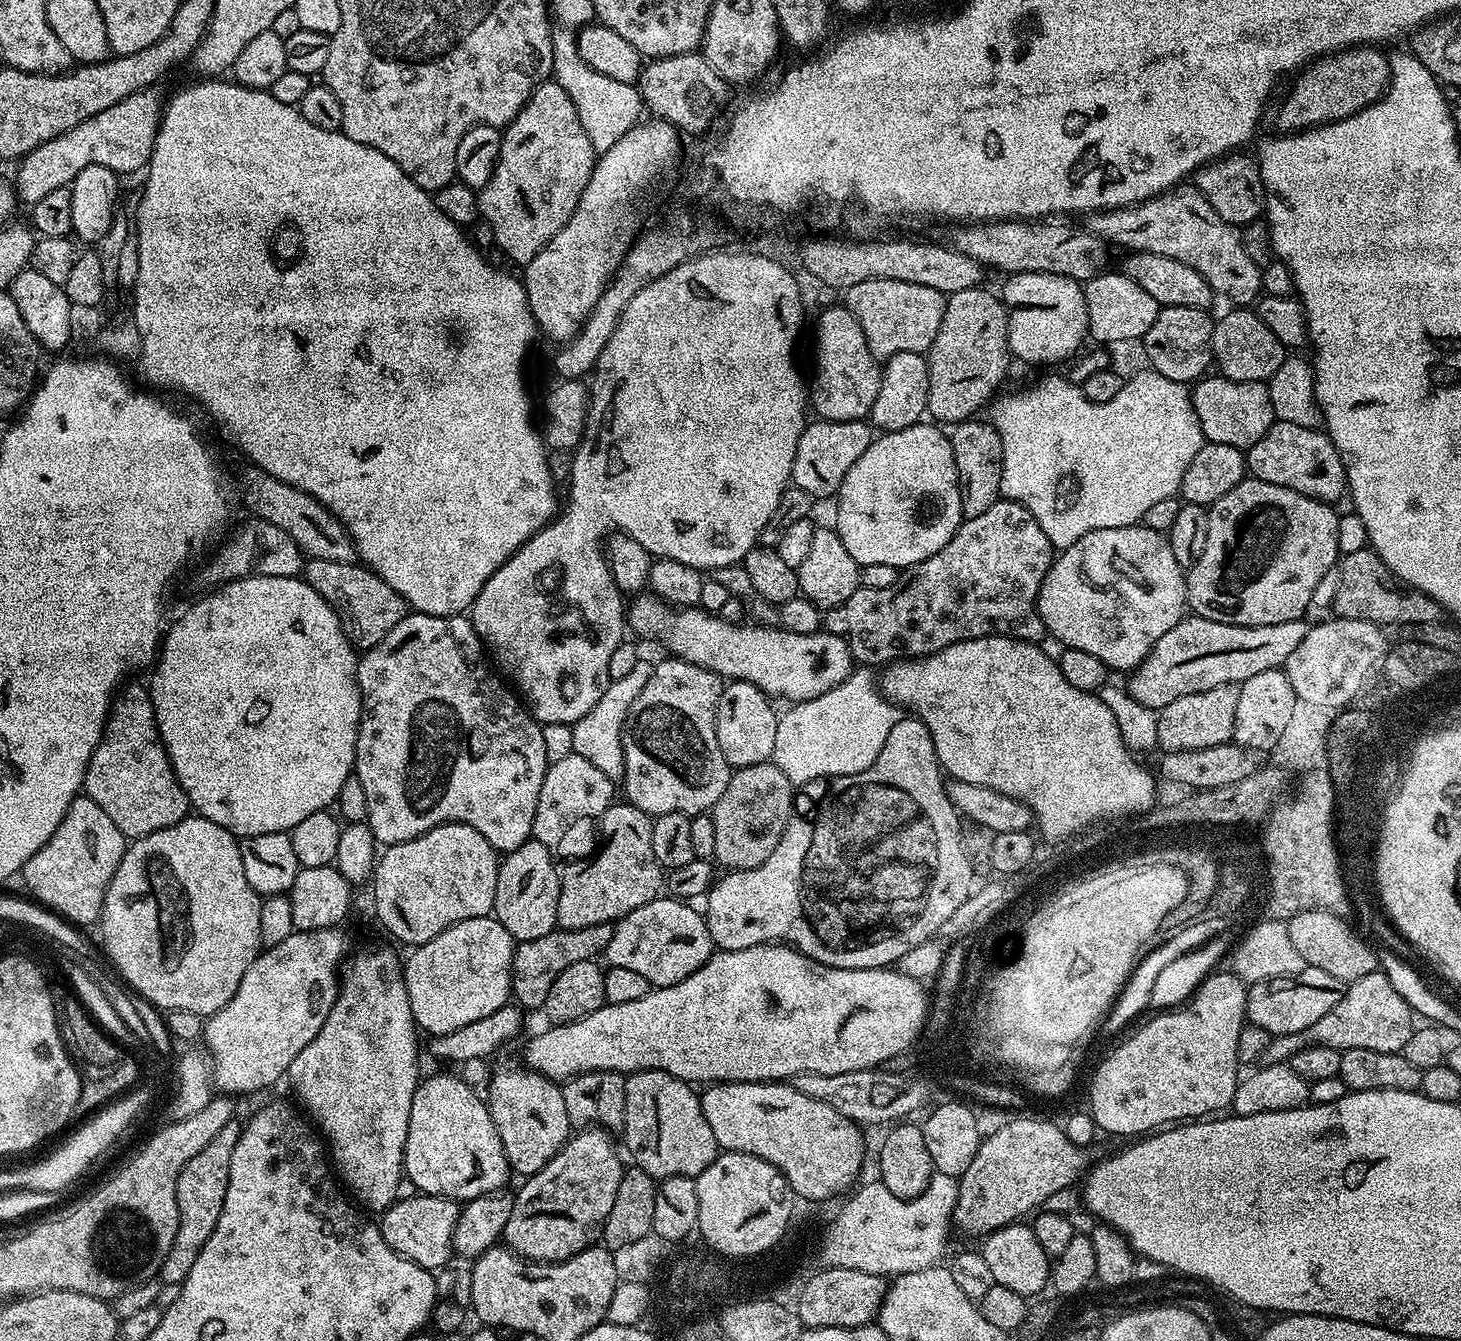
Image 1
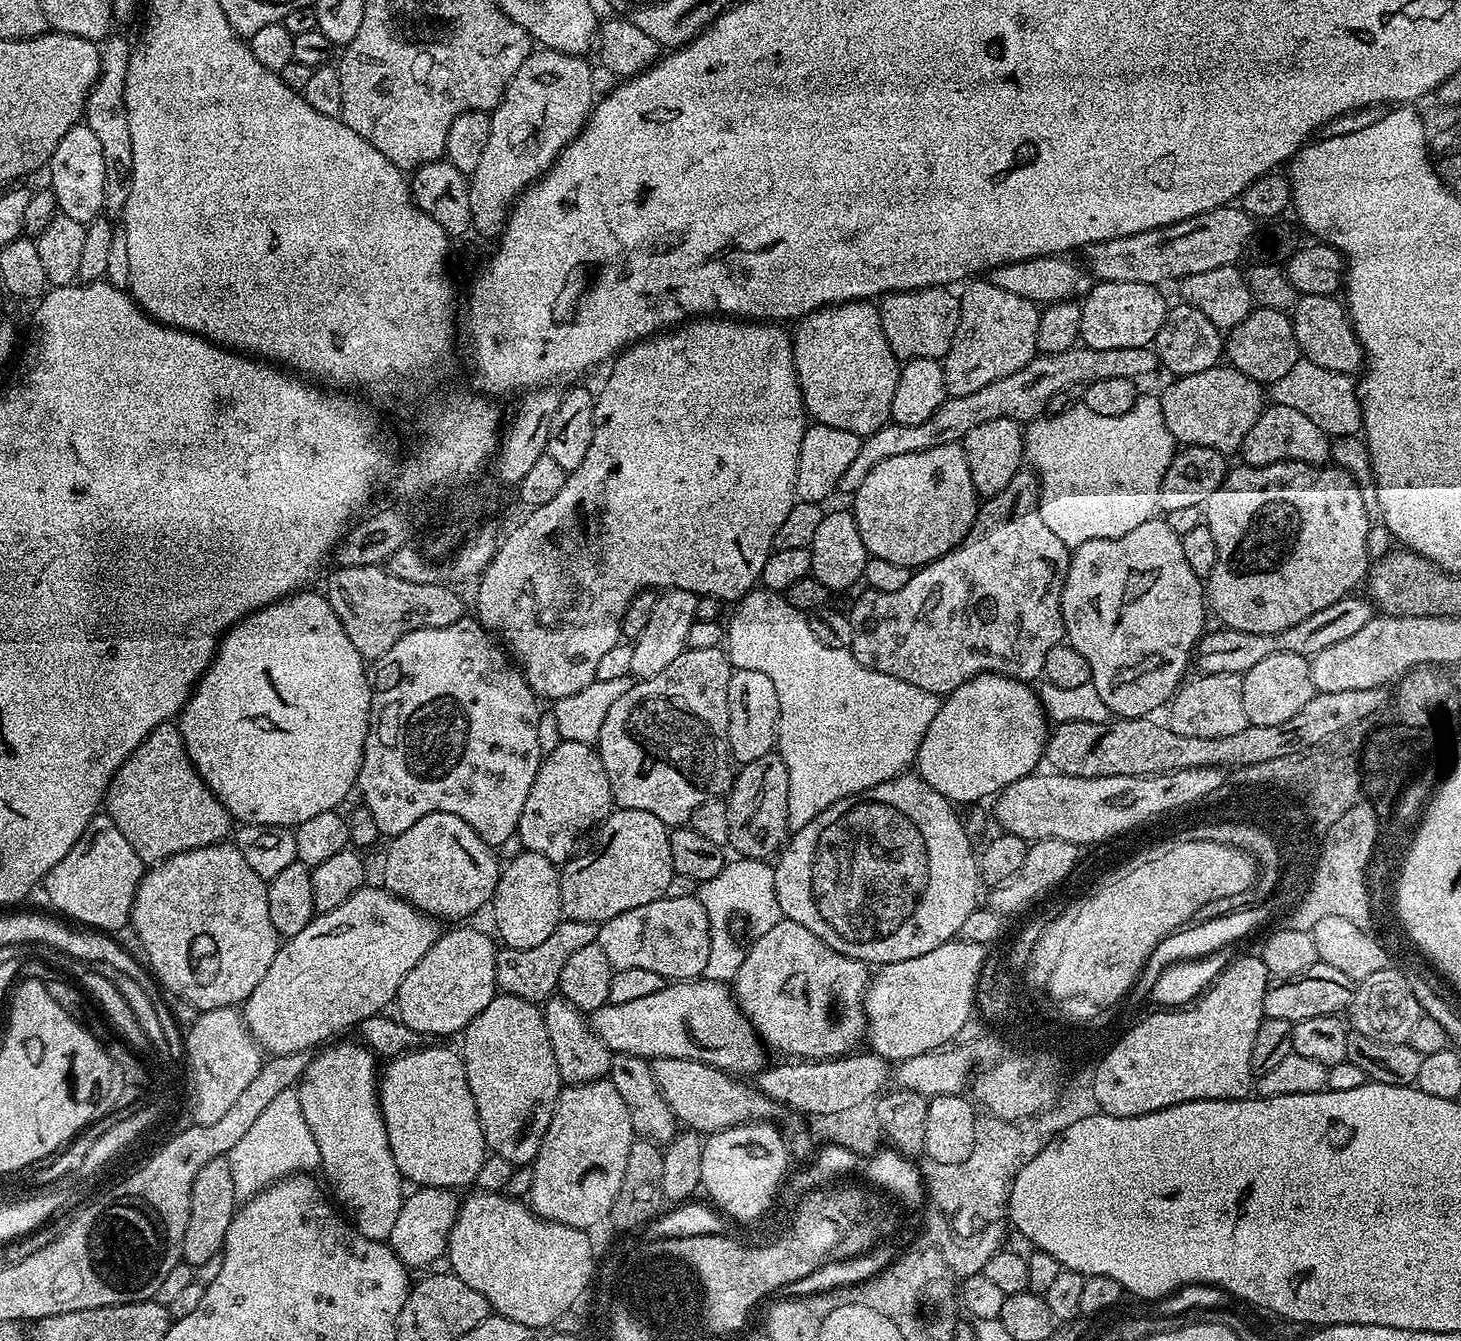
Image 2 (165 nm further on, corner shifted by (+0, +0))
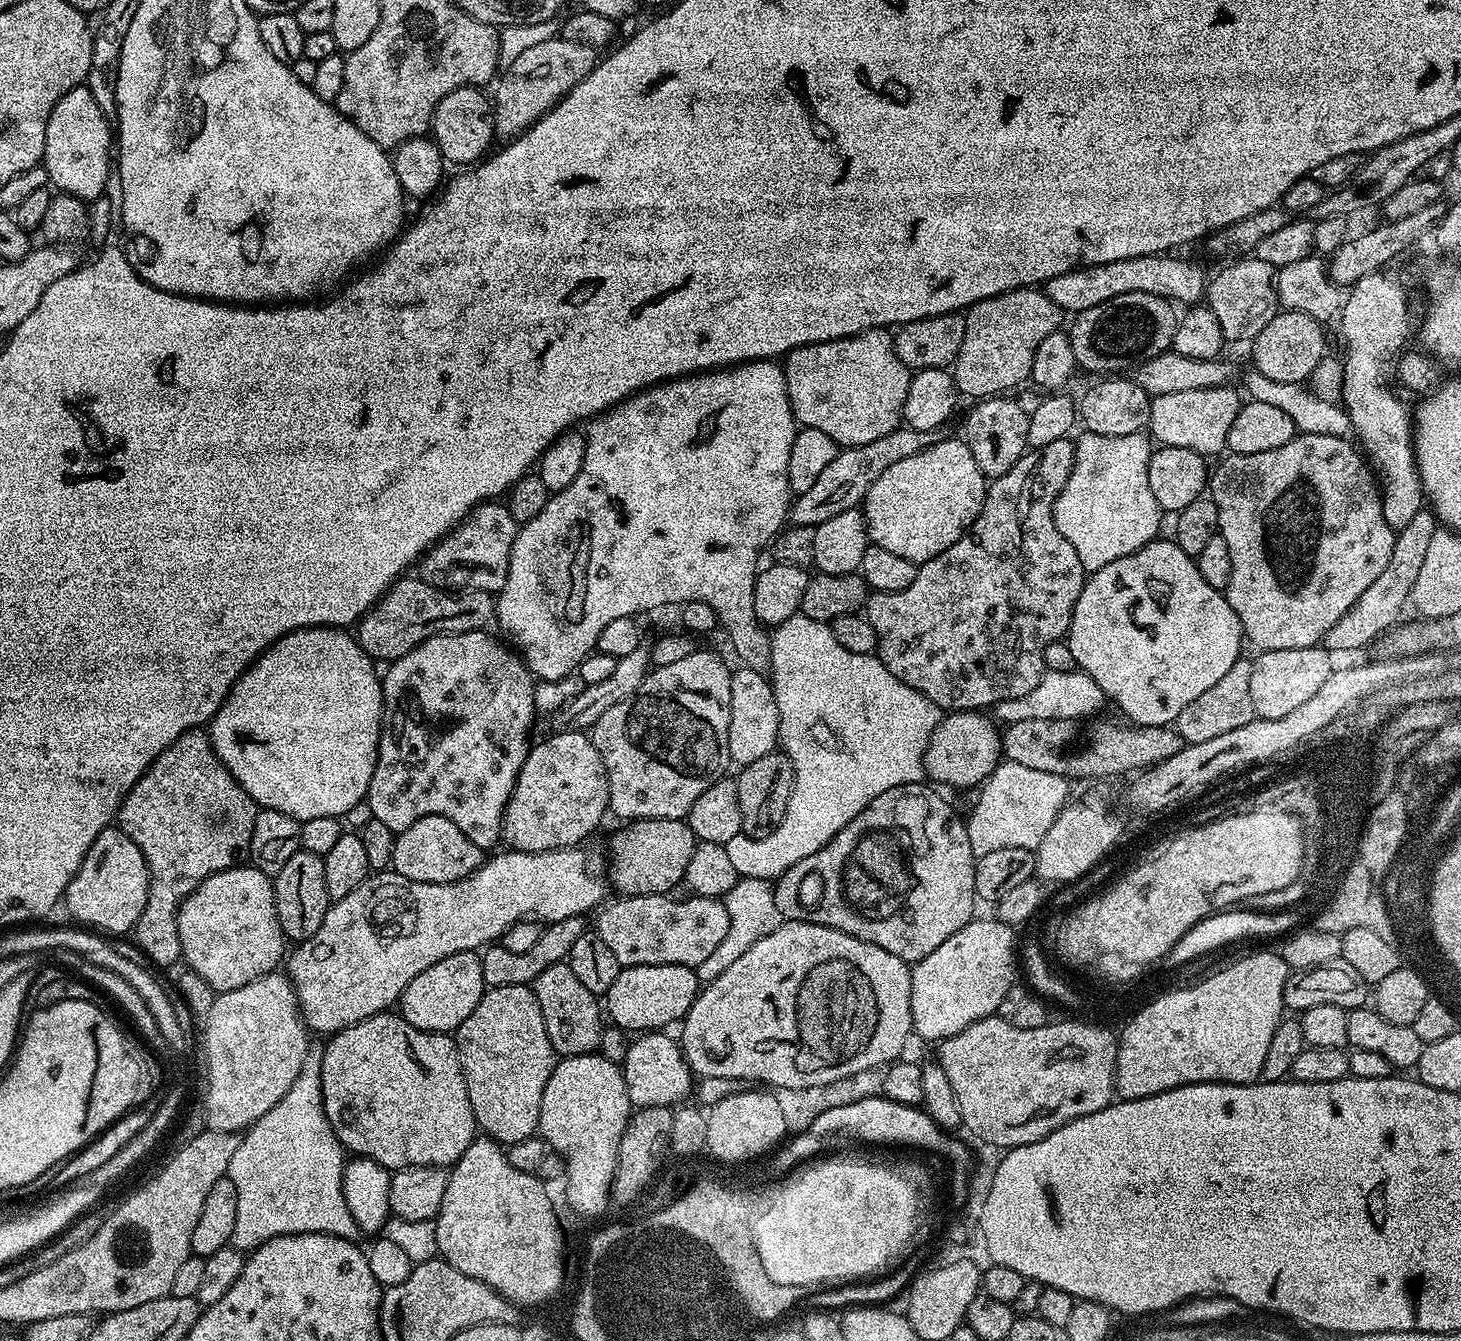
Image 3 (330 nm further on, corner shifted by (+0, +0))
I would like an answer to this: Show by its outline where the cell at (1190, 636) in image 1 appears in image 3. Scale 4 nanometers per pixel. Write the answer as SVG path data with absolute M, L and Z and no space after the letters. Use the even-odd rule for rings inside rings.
M1423 508L1404 529L1397 531L1394 550L1386 569L1367 587L1366 593L1358 598L1355 606L1327 632L1324 644L1329 651L1339 654L1358 650L1386 631L1399 618L1404 606L1406 608L1409 603L1410 594L1424 562L1424 555L1437 529L1435 513L1431 509Z

